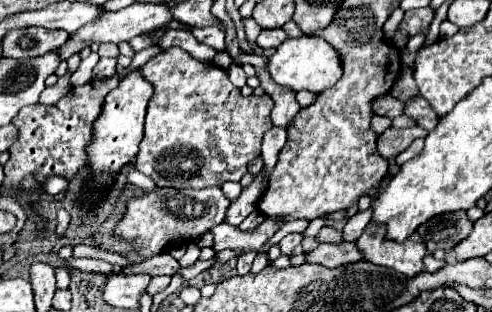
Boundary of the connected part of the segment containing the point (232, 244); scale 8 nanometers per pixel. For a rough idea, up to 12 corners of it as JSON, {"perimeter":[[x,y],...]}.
{"perimeter":[[266,218],[258,228],[214,228],[214,250],[236,256],[258,252],[286,220]]}

